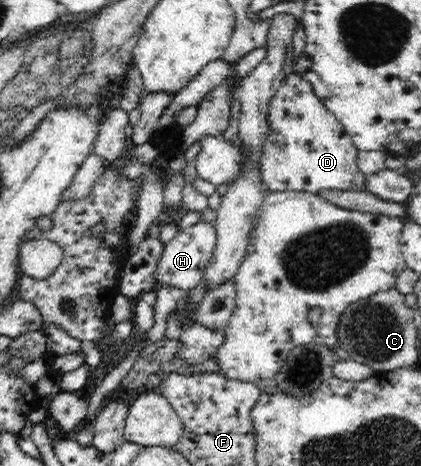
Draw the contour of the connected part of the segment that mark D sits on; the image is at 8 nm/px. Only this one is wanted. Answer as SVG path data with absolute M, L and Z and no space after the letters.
M287 71L282 87L278 88L266 106L266 115L269 130L261 143L257 159L261 184L266 194L292 190L320 196L324 191L366 191L366 175L358 166L359 149L340 120L326 108L326 104L314 92L312 84L302 74Z

